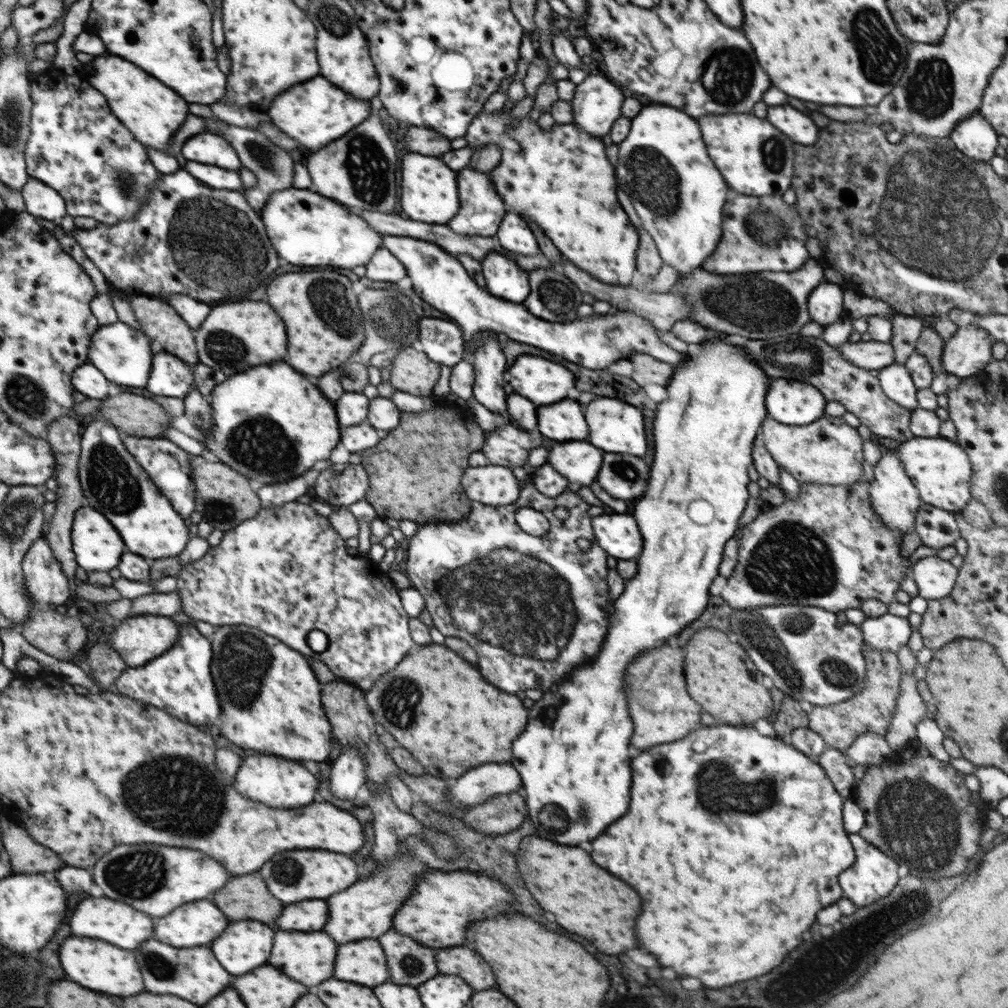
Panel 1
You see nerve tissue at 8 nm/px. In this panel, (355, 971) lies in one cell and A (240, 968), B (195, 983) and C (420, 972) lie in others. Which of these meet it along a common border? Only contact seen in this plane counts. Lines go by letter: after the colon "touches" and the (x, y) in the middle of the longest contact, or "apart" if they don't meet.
A: apart
B: apart
C: touches (385, 958)

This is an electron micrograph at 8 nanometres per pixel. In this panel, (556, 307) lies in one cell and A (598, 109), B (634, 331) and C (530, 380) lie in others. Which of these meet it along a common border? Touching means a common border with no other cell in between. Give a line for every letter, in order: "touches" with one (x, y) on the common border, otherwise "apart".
A: apart
B: touches (545, 319)
C: apart

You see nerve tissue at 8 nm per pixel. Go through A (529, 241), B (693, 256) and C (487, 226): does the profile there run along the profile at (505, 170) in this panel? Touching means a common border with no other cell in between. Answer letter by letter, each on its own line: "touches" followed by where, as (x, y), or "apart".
A: touches (515, 212)
B: touches (615, 176)
C: touches (497, 192)

